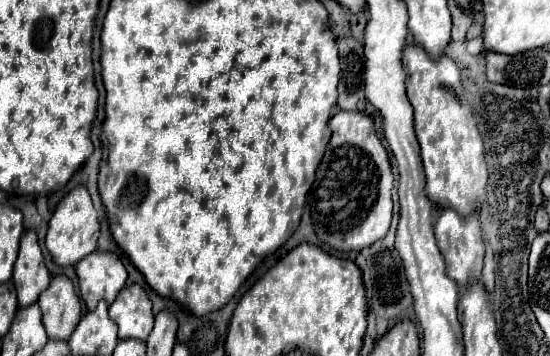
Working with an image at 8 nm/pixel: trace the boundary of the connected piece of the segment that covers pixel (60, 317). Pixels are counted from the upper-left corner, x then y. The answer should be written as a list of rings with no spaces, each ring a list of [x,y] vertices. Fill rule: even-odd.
[[[62,274],[52,276],[52,282],[38,298],[38,306],[42,310],[42,322],[48,338],[68,340],[82,316],[82,304],[72,280]]]

